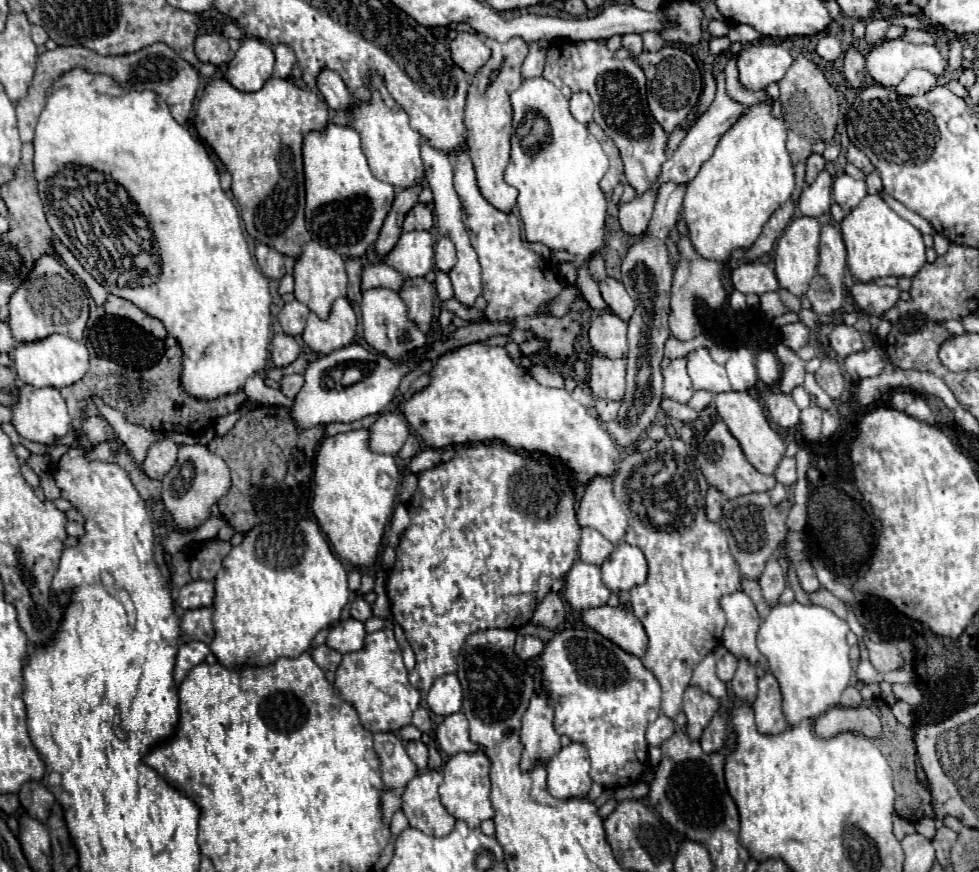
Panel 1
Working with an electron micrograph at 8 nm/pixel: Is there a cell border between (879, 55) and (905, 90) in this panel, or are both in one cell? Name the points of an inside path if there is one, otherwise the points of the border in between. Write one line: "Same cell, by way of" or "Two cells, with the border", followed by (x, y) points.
Two cells, with the border (894, 88), (908, 75), (908, 72), (911, 72), (915, 69), (924, 69), (925, 71), (931, 72), (934, 76), (937, 76), (939, 79)

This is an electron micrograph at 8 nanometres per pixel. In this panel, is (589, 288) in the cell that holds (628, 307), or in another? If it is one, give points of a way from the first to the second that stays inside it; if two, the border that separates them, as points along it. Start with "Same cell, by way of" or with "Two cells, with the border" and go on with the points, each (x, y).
Two cells, with the border (599, 284), (599, 289), (602, 298), (604, 298), (604, 300), (608, 303), (608, 306), (611, 308), (611, 311)

